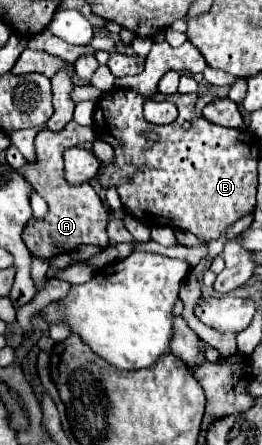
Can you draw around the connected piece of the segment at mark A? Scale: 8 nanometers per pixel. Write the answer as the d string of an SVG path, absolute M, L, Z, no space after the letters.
M75 120L67 122L67 126L59 132L41 130L35 136L35 150L37 150L37 166L27 164L21 168L23 176L37 188L37 194L47 202L49 212L43 220L31 218L23 230L23 242L27 244L29 252L37 258L49 260L57 254L71 252L73 248L81 244L97 244L101 248L107 246L107 222L109 222L109 210L103 206L101 198L93 190L91 184L75 184L71 186L65 180L63 152L70 147L79 146L82 143L92 142L97 138L95 127L79 126Z

